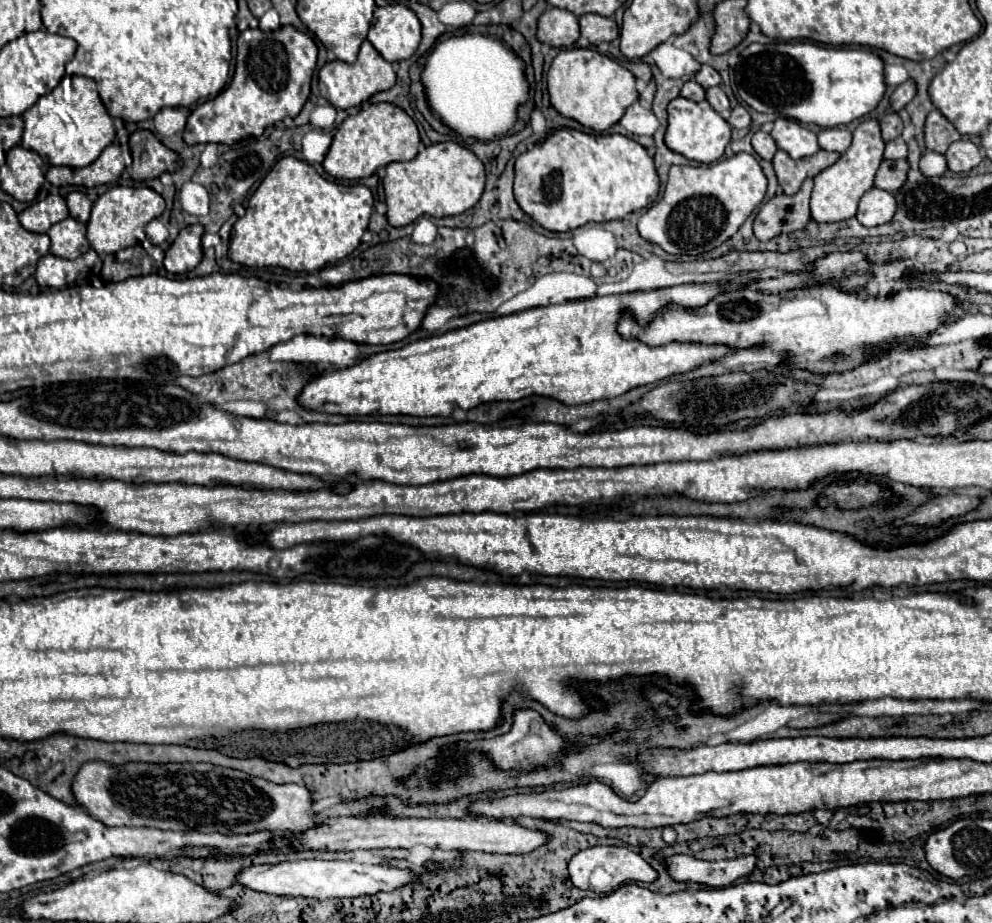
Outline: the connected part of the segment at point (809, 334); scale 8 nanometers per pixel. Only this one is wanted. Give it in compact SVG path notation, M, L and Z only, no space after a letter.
M835 285L805 287L805 289L785 291L779 295L765 295L759 291L743 289L743 291L717 295L713 301L709 301L701 309L685 309L679 305L667 305L645 327L637 325L629 315L623 315L621 323L617 325L617 331L625 339L637 337L647 345L665 345L669 341L687 341L687 343L703 343L703 345L725 343L731 347L753 349L753 351L785 349L795 355L791 361L787 361L787 365L791 369L801 367L801 369L811 369L813 373L833 373L833 371L841 373L841 371L855 369L857 365L871 359L863 353L865 347L877 347L883 341L907 339L907 337L925 341L933 329L937 329L941 323L945 323L947 315L951 315L955 307L957 307L957 303L955 303L953 295L941 293L941 291L925 291L925 289L903 289L903 291L891 293L887 297L867 297L867 299L863 299L857 293L845 293Z

